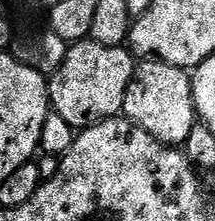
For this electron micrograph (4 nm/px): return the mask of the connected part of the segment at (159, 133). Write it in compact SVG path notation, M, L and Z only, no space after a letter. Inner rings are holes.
M156 57L142 58L134 66L131 85L127 85L123 115L166 147L180 148L187 141L191 129L199 122L193 100L192 74L184 67L171 65Z

